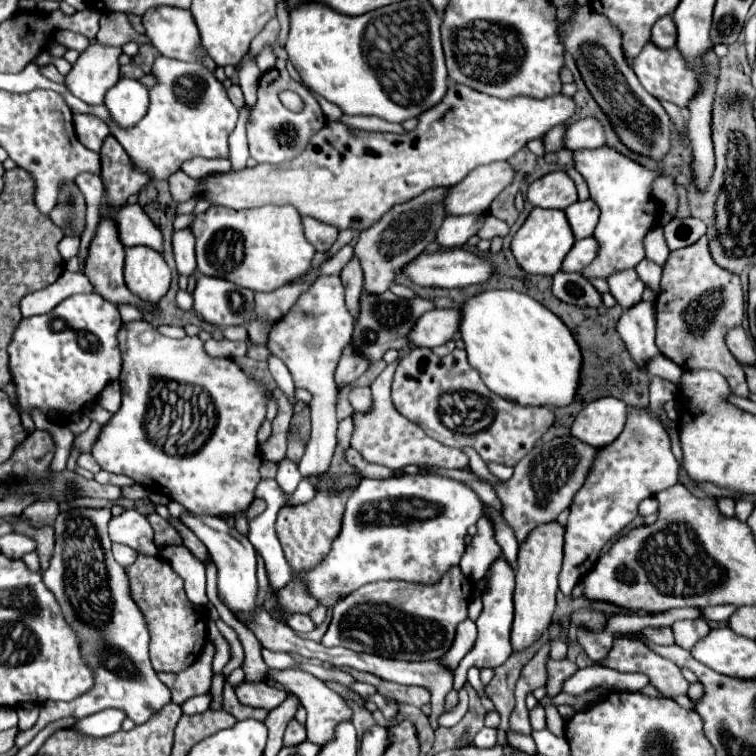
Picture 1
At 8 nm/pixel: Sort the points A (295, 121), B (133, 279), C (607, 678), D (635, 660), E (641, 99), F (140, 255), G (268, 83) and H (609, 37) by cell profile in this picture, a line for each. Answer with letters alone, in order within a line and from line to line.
A G
B F
C
D
E H

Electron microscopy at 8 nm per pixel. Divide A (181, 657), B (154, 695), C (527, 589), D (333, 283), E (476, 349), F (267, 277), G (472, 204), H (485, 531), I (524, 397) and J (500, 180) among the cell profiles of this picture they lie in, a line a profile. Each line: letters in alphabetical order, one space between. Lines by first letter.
A
B
C
D
E I
F
G J
H

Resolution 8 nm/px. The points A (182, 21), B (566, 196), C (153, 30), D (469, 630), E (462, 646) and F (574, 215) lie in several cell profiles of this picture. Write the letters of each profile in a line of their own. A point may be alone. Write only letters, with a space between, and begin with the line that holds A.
A C
B
D E
F

